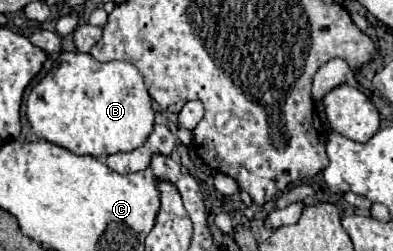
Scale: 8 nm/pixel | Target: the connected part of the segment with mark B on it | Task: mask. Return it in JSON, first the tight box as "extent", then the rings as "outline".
{"extent":[26,53,154,157],"outline":[[[60,53],[60,65],[30,91],[26,117],[40,139],[92,157],[138,149],[154,129],[152,97],[140,71],[124,61],[98,63],[86,53]]]}

